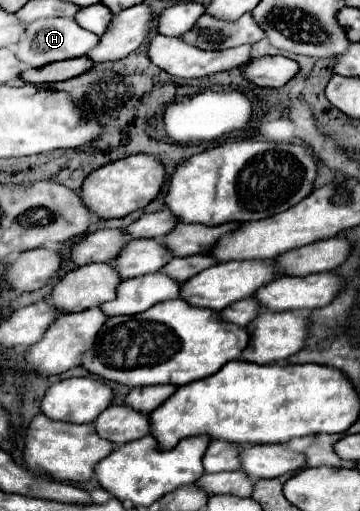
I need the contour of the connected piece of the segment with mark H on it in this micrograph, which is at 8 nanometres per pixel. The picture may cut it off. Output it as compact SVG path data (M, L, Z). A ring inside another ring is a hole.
M43 18L27 24L25 36L17 44L17 58L23 62L27 68L41 68L47 62L57 62L57 60L67 60L79 58L86 55L93 46L99 44L99 36L93 32L81 28L75 18Z

